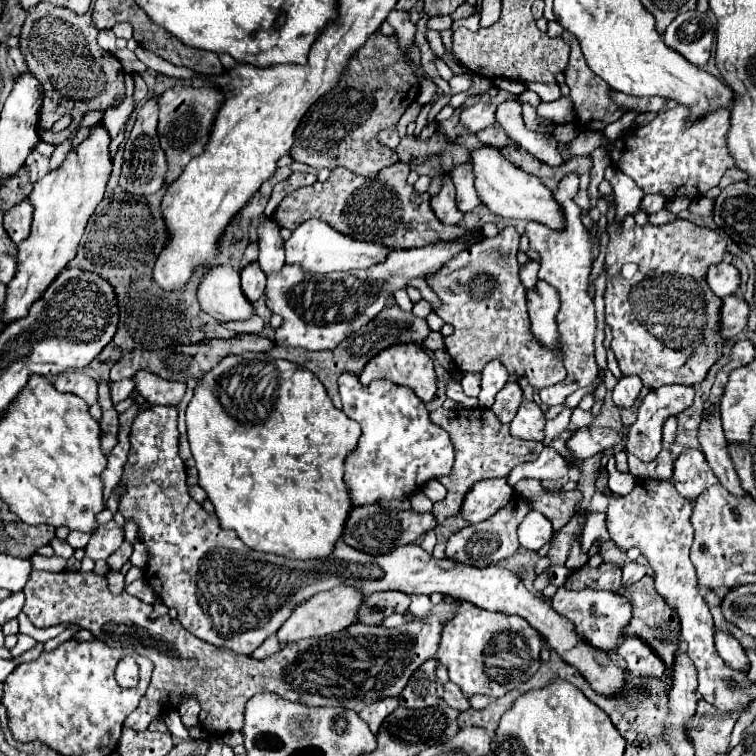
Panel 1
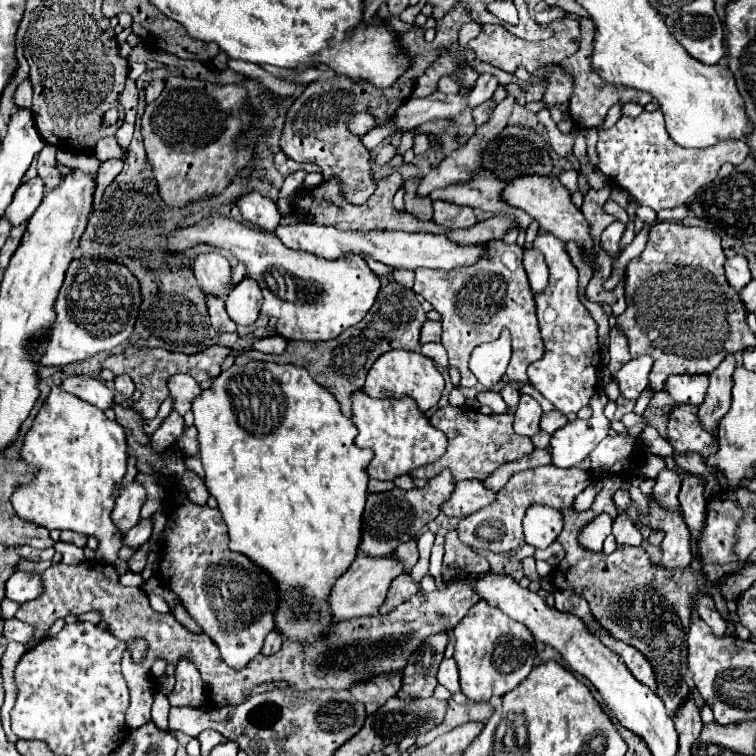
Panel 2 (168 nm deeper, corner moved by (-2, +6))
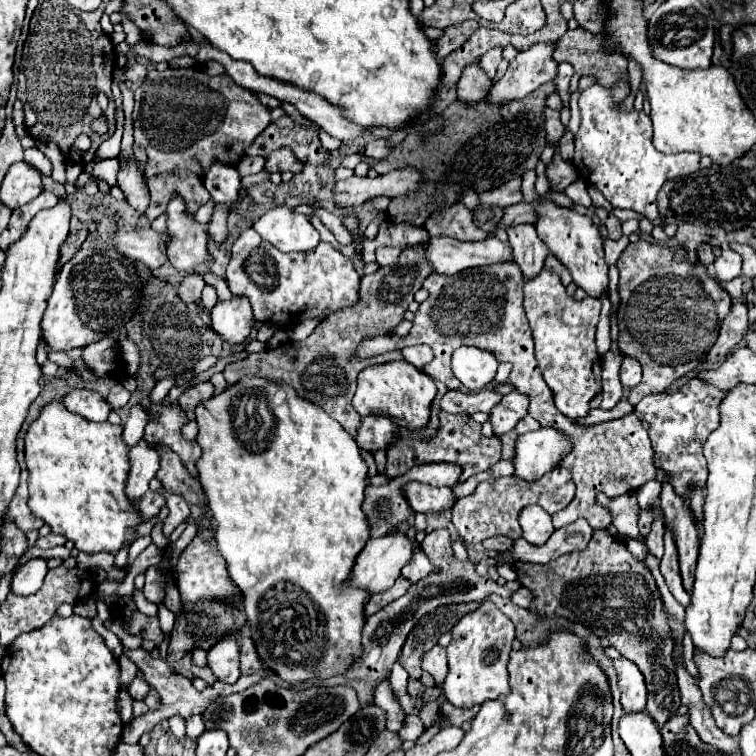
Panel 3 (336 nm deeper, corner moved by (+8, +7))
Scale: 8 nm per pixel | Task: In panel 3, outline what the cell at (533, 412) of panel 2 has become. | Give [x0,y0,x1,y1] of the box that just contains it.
[490,392,528,434]

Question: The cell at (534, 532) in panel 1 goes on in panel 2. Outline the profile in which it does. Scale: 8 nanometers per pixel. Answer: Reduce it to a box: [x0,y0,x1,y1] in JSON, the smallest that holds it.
[524,505,564,549]

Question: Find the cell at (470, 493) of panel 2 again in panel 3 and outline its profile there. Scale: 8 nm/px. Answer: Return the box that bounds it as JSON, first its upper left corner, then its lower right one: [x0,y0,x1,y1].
[404,482,456,512]

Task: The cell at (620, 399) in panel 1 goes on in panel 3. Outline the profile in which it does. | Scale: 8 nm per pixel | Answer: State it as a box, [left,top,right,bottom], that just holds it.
[620,356,642,388]

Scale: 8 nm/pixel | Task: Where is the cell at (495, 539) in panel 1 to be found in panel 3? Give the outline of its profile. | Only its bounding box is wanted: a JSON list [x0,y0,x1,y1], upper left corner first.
[452,466,574,544]

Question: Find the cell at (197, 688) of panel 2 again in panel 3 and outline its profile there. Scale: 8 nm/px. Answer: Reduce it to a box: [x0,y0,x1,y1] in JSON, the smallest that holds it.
[130,680,150,700]

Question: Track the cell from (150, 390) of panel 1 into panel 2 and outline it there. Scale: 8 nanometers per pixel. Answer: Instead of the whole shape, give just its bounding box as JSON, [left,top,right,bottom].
[168,375,202,415]

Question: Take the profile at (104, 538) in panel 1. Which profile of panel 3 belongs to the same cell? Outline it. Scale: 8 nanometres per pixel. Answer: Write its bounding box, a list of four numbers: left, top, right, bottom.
[126,440,158,502]

